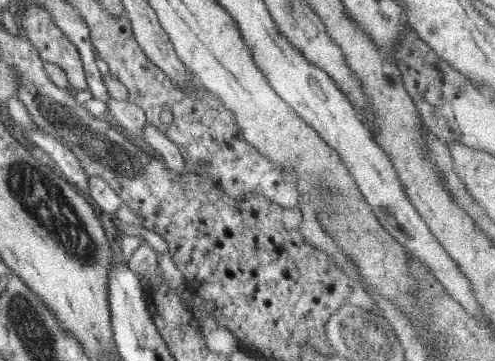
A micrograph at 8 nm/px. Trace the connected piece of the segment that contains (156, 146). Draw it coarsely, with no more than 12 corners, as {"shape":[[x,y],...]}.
{"shape":[[147,123],[144,143],[163,158],[175,176],[185,175],[179,148],[155,125]]}

